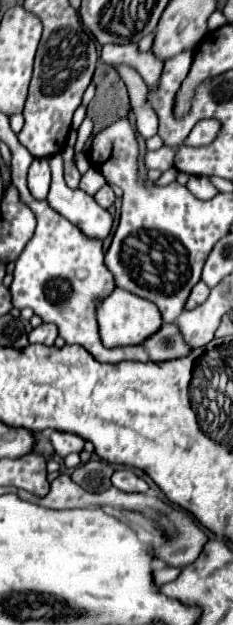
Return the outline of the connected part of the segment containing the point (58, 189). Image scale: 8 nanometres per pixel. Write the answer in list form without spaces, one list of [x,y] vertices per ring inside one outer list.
[[[60,154],[48,158],[50,164],[50,190],[46,202],[60,216],[78,226],[84,234],[104,240],[112,230],[112,216],[107,209],[96,206],[96,200],[82,190],[72,190],[62,178],[62,158]]]

